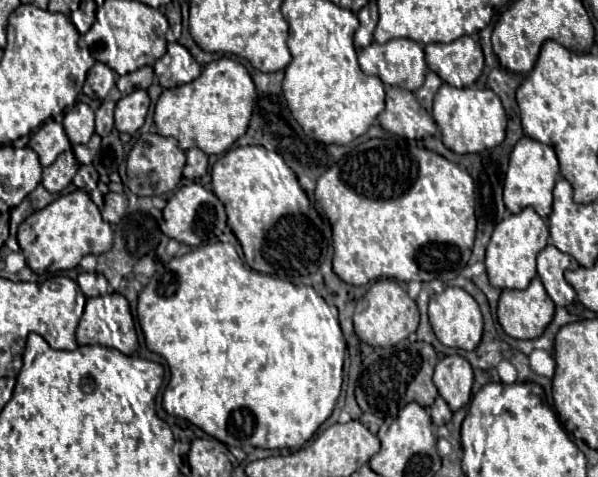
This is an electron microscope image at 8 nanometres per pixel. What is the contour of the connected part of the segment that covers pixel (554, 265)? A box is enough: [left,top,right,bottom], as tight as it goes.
[537,245,575,303]

